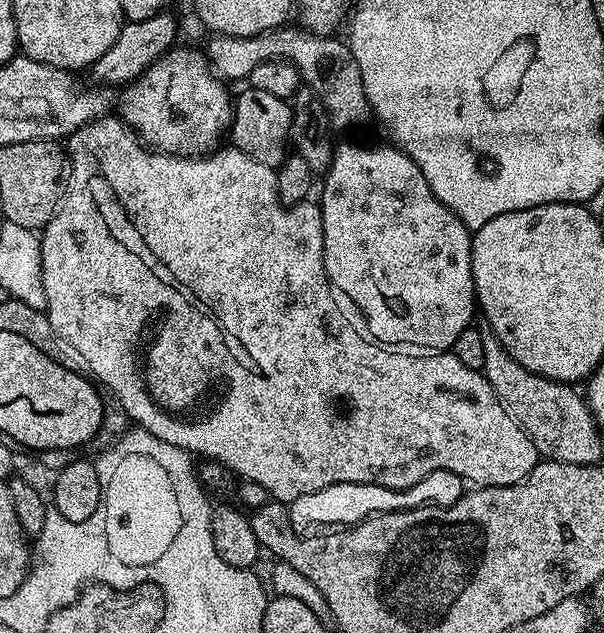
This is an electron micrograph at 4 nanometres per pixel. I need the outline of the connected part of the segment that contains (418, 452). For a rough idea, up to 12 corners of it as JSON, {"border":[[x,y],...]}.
{"border":[[67,137],[43,312],[138,429],[290,502],[539,463],[345,321],[238,148]]}

